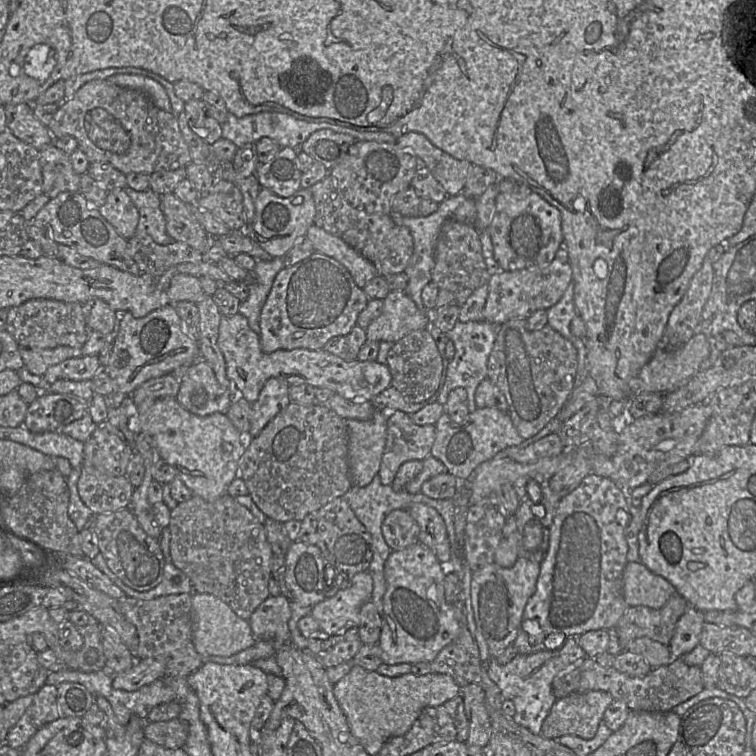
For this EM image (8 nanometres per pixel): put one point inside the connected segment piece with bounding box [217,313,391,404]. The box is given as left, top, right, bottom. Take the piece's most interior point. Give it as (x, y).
(248, 368)

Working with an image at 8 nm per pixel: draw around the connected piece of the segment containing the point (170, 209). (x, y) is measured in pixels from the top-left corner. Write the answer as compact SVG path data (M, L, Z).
M174 193L160 195L160 208L166 220L166 231L174 241L187 243L202 254L208 233L190 210Z

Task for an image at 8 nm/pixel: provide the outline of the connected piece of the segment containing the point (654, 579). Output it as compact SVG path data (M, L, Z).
M629 562L623 573L624 599L629 607L647 606L663 608L670 597L677 593L666 579L650 571L641 562Z

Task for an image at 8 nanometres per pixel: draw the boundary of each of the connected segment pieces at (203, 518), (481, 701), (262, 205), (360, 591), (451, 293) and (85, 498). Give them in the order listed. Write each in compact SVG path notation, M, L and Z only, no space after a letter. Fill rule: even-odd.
M225 494L213 502L193 495L189 500L178 503L171 510L168 527L173 564L190 579L194 591L220 598L239 617L249 620L259 605L270 596L268 581L272 577L273 552L267 541L264 524L234 497Z
M469 684L462 688L466 717L469 722L469 745L486 748L489 743L492 724L488 714L485 692L479 684Z
M261 188L255 202L255 217L245 226L245 232L273 257L284 257L285 254L302 238L314 223L315 203L309 188L301 188L294 195L283 198L268 188ZM296 196L303 197L300 205L294 205Z
M368 571L357 573L349 588L340 589L333 597L326 598L312 607L310 615L318 623L321 631L336 634L360 625L360 609L372 600L373 579Z
M454 219L443 223L434 251L431 275L432 282L438 287L436 308L461 307L476 289L488 284L491 275L483 258L479 233L473 225Z
M92 466L81 467L78 492L82 501L94 515L127 508L134 487L124 476L110 476Z

